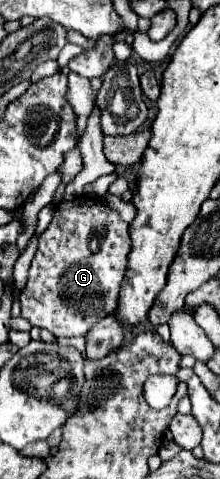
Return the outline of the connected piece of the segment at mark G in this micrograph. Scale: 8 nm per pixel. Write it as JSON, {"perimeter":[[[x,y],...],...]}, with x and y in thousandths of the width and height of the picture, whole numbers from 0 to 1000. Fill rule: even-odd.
{"perimeter":[[[373,407],[309,424],[264,424],[245,457],[182,491],[127,591],[82,624],[100,662],[255,704],[391,699],[427,674],[527,653],[591,520],[582,466],[473,420]]]}

